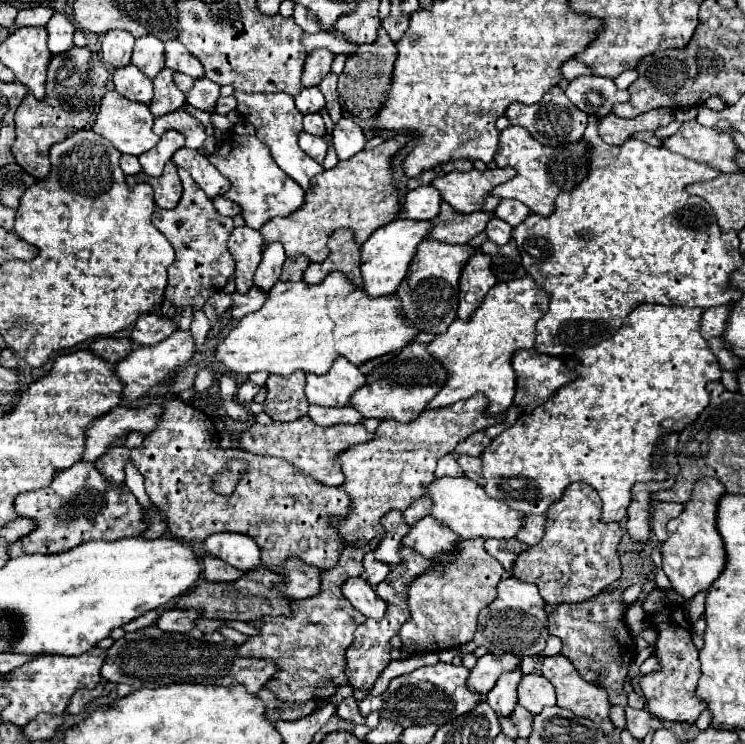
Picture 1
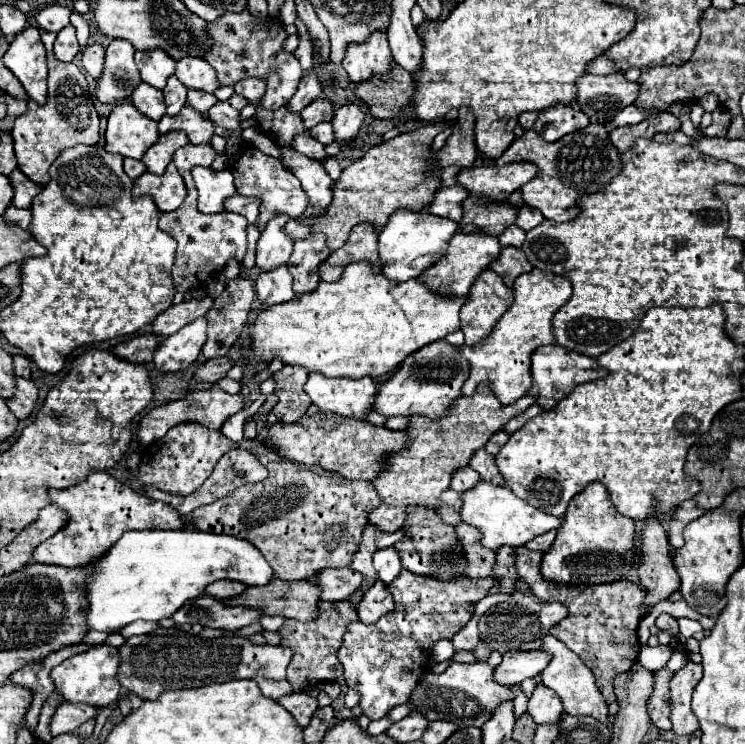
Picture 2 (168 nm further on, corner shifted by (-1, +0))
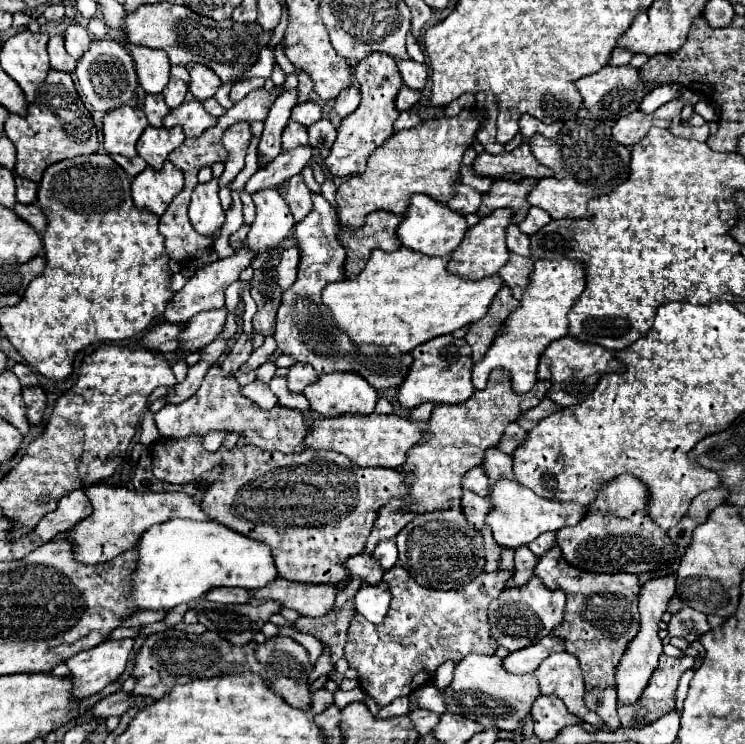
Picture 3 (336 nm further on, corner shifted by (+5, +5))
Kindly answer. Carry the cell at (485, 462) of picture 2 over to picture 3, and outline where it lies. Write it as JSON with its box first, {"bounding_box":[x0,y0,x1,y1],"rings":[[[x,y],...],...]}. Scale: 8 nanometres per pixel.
{"bounding_box":[484,449,514,481],"rings":[[[488,449],[486,453],[486,461],[484,461],[484,469],[486,475],[492,481],[502,481],[502,479],[514,479],[512,473],[512,455],[502,453],[500,449]]]}

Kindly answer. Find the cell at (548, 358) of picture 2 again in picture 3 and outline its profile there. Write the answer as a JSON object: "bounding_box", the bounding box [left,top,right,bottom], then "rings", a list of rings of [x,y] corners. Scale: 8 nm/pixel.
{"bounding_box":[538,335,624,407],"rings":[[[568,335],[554,341],[550,347],[546,347],[538,365],[538,379],[550,379],[552,389],[548,391],[548,397],[562,407],[570,407],[584,401],[592,393],[592,389],[596,387],[596,381],[600,381],[604,373],[622,373],[622,371],[624,367],[616,361],[614,351],[604,349],[602,345],[576,341],[574,337]]]}

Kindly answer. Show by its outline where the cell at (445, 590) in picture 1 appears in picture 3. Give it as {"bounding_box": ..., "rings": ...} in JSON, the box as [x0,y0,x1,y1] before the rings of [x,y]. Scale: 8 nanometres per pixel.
{"bounding_box":[512,547,538,587],"rings":[[[520,547],[515,549],[514,563],[515,574],[512,578],[512,585],[524,587],[528,585],[528,581],[534,577],[534,567],[536,567],[538,557],[528,549],[528,547]]]}

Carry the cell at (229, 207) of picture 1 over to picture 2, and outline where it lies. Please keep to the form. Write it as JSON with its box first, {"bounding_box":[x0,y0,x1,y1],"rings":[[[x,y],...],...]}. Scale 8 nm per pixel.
{"bounding_box":[224,196,260,222],"rings":[[[232,196],[224,202],[224,210],[228,212],[236,212],[240,216],[244,216],[248,222],[256,222],[258,218],[258,206],[260,206],[260,200],[258,198],[246,198],[246,196]]]}

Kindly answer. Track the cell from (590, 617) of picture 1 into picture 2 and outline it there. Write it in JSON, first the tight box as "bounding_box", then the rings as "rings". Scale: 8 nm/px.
{"bounding_box":[516,546,644,704],"rings":[[[518,546],[516,550],[516,570],[520,580],[530,586],[530,592],[540,600],[560,600],[568,608],[568,616],[550,628],[550,634],[564,642],[572,652],[580,656],[580,660],[592,670],[596,678],[596,686],[604,694],[606,702],[612,704],[616,700],[614,678],[632,668],[638,658],[638,622],[640,622],[640,604],[644,598],[642,586],[618,580],[610,584],[572,584],[572,586],[552,586],[548,584],[540,572],[542,552],[528,550],[526,546]]]}

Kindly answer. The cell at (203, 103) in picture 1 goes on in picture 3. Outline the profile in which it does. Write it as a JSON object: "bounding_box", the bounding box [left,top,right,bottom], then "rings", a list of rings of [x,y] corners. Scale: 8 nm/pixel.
{"bounding_box":[220,123,252,189],"rings":[[[236,123],[232,125],[224,137],[222,137],[222,143],[228,151],[228,161],[226,161],[226,169],[220,177],[220,189],[230,185],[236,175],[244,169],[244,157],[246,157],[246,149],[250,145],[250,139],[252,139],[252,131],[250,131],[250,123]]]}

